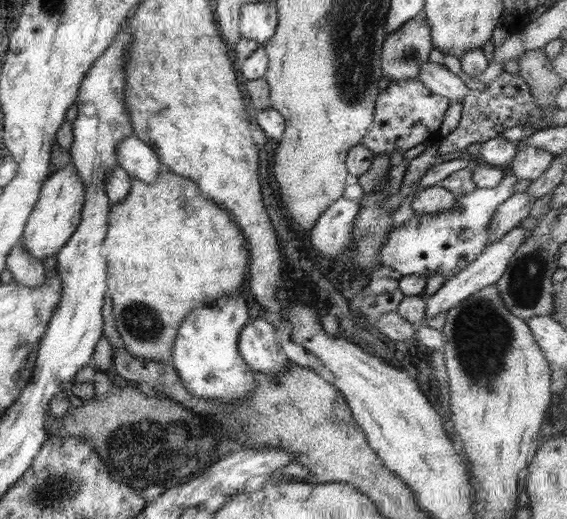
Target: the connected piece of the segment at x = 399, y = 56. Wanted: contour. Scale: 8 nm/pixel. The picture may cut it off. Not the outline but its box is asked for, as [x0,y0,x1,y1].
[380,19,433,81]

